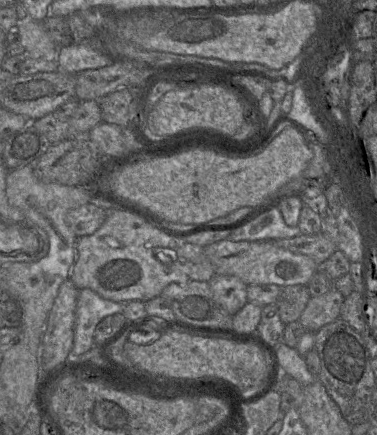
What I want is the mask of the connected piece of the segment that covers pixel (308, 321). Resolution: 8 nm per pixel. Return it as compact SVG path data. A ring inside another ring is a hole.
M335 288L321 296L311 297L299 318L299 322L307 331L317 332L326 324L340 318L344 298Z

